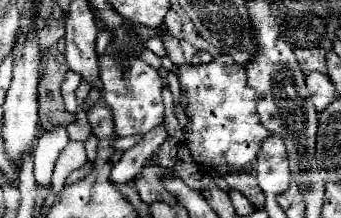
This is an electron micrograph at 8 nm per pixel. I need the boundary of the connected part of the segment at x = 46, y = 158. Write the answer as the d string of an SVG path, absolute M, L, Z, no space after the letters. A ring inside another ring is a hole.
M65 126L43 130L39 134L39 142L33 150L35 160L35 180L41 190L51 190L51 174L59 152L69 144L69 134ZM59 138L59 140L57 140Z

